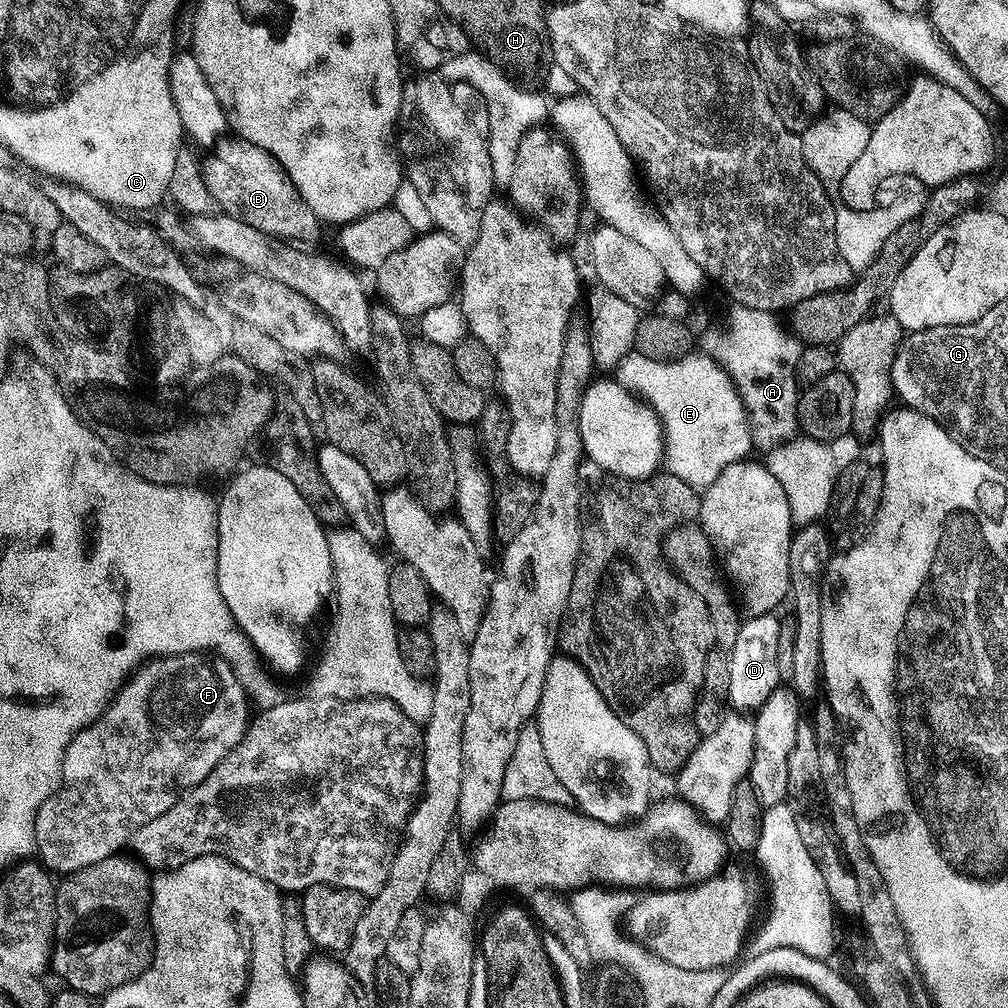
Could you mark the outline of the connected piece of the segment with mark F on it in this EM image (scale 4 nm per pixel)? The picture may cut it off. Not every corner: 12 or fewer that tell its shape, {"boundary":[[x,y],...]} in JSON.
{"boundary":[[207,651],[152,658],[64,751],[49,873],[117,855],[250,725]]}

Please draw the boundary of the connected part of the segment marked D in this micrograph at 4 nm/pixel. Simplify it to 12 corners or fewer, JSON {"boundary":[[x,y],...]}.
{"boundary":[[748,616],[727,653],[733,709],[781,687],[781,617]]}

